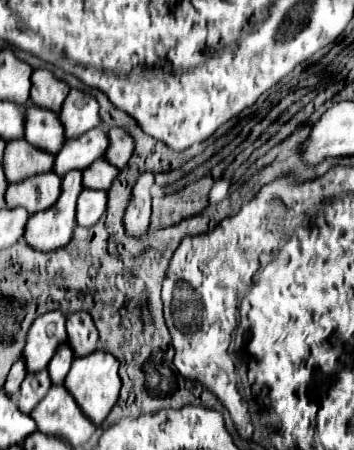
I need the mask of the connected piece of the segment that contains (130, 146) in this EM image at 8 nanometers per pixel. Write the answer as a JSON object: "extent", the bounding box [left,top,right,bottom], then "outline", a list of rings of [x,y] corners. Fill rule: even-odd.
{"extent":[106,127,134,169],"outline":[[[122,127],[110,129],[110,149],[106,151],[106,159],[118,169],[124,169],[132,153],[134,153],[134,137]]]}

